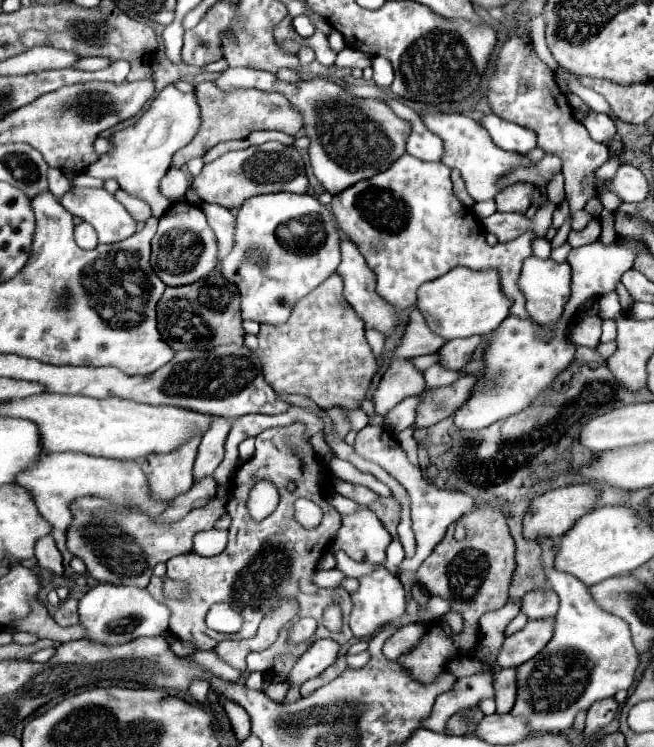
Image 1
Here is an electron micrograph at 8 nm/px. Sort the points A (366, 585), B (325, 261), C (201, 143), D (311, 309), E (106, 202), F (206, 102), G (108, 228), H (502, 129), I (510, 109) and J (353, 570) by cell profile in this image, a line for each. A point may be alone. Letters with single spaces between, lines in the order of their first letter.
A
B
C F
D
E G
H
I
J

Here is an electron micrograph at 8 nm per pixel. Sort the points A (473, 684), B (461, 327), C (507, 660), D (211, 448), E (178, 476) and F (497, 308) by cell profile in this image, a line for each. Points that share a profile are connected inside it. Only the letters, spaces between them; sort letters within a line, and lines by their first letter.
A
B F
C
D
E

